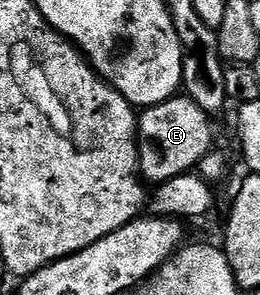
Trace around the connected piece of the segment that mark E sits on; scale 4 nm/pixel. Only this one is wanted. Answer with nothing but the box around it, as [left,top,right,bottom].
[138,97,214,185]

